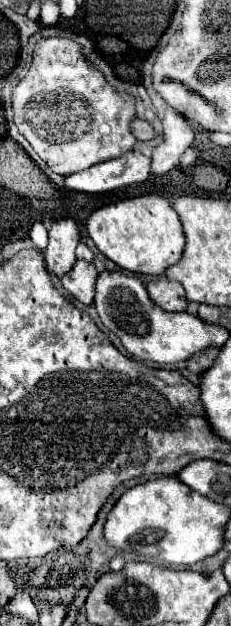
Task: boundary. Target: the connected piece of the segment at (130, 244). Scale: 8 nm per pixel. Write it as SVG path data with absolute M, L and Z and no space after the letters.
M146 194L108 204L90 214L86 228L88 236L106 258L110 258L120 268L136 274L162 276L166 268L180 262L186 244L182 222L176 210L160 194Z

